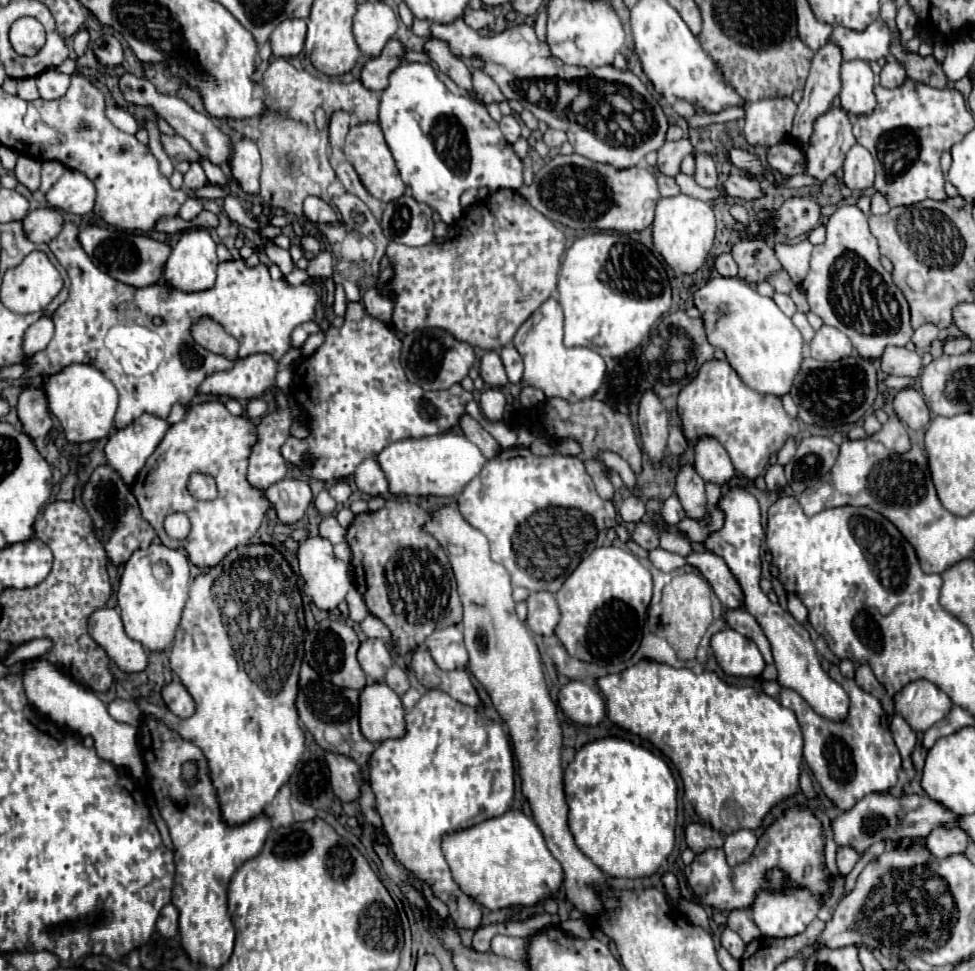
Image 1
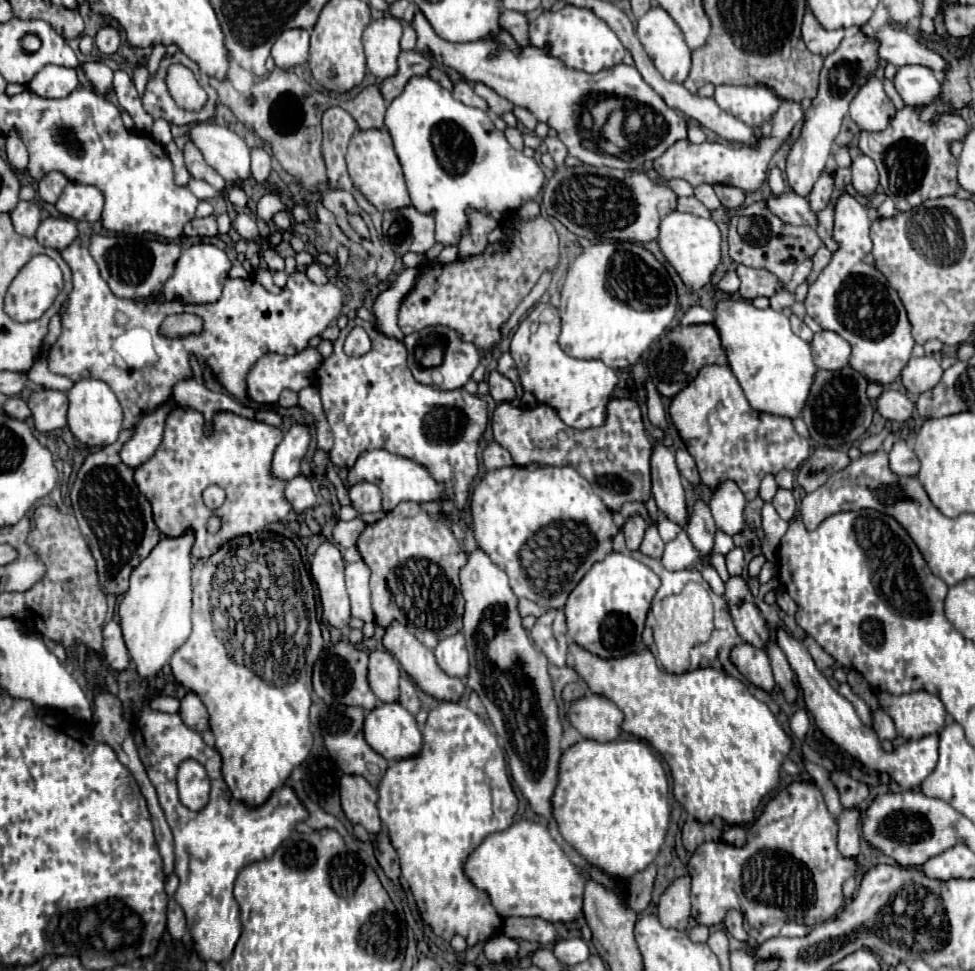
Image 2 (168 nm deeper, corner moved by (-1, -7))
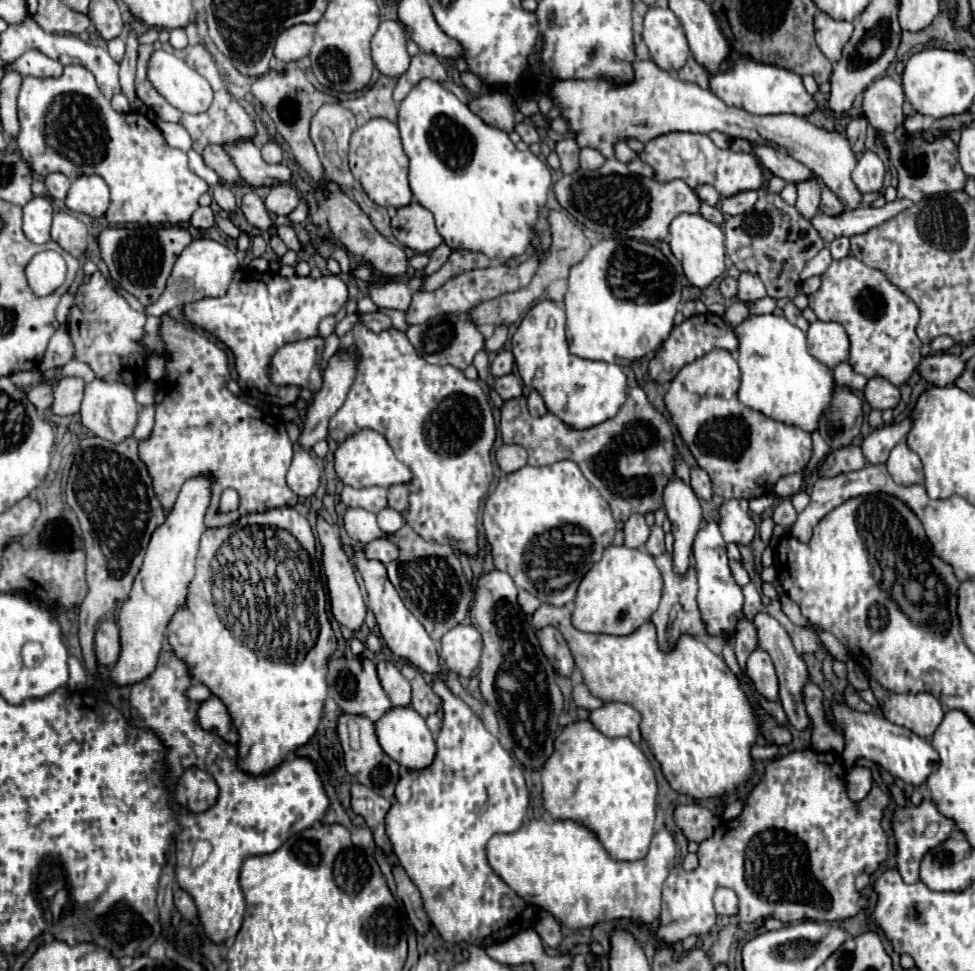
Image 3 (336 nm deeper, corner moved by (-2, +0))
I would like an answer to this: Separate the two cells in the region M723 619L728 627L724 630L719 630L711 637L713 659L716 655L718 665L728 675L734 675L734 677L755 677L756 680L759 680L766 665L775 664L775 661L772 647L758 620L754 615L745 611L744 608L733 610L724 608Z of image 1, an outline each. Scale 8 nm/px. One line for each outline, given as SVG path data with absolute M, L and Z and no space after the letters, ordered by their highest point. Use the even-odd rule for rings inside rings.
M724 608L723 619L728 626L727 628L732 628L754 641L754 644L758 646L760 653L762 653L765 663L768 665L775 664L772 647L754 615L745 611L744 608L733 610Z
M732 628L719 630L711 637L711 652L713 659L716 655L724 673L734 677L759 680L767 665L754 641Z

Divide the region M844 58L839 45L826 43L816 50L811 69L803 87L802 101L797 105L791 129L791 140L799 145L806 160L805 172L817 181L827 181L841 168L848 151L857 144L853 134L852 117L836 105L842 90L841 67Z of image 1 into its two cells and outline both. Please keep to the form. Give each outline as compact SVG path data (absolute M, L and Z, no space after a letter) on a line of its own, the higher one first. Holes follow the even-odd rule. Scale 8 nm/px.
M832 42L826 43L821 49L816 50L811 69L803 87L802 101L797 105L797 113L794 116L791 129L791 140L799 145L799 150L804 155L809 148L810 139L814 134L814 125L818 117L827 113L833 105L836 105L842 90L841 67L844 58L839 45Z
M838 105L818 117L804 154L807 175L817 181L827 181L843 168L848 151L857 144L852 121L852 117Z

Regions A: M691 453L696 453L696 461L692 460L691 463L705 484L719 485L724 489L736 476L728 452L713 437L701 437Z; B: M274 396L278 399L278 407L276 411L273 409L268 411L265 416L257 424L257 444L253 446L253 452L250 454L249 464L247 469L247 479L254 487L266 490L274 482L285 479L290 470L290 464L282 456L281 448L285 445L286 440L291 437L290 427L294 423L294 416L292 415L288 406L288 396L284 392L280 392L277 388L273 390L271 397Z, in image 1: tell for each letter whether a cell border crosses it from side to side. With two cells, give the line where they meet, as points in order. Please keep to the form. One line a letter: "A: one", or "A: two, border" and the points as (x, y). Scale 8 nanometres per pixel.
A: one
B: one

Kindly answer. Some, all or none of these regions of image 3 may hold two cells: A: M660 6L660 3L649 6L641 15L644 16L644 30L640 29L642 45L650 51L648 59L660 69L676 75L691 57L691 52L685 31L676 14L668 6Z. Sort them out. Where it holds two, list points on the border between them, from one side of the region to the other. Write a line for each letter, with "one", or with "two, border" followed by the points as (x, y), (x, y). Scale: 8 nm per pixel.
A: one

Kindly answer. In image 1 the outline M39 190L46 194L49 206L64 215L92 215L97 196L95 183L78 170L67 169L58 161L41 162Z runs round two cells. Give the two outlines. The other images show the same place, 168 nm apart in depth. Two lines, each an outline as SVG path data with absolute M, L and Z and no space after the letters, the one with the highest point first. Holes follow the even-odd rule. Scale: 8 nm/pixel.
M58 161L41 162L41 184L39 190L46 194L52 185L67 171L67 167Z
M67 169L60 179L46 192L49 206L64 215L92 215L97 196L95 183L78 170Z

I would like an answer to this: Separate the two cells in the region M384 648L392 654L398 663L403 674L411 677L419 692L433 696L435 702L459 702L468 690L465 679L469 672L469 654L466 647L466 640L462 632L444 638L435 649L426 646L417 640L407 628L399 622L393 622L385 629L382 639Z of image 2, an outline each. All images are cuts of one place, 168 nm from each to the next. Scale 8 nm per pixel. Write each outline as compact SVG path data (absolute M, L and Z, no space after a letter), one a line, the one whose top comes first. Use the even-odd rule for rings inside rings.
M393 622L389 628L385 629L384 637L382 639L384 648L392 654L398 663L403 674L411 677L414 681L419 692L423 694L429 694L433 696L435 702L459 702L463 698L468 690L464 679L447 676L443 670L441 670L435 653L432 649L426 648L426 646L417 640L413 634L408 632L407 628L399 622Z
M462 632L444 638L433 649L437 663L447 676L466 679L469 672L469 654Z

